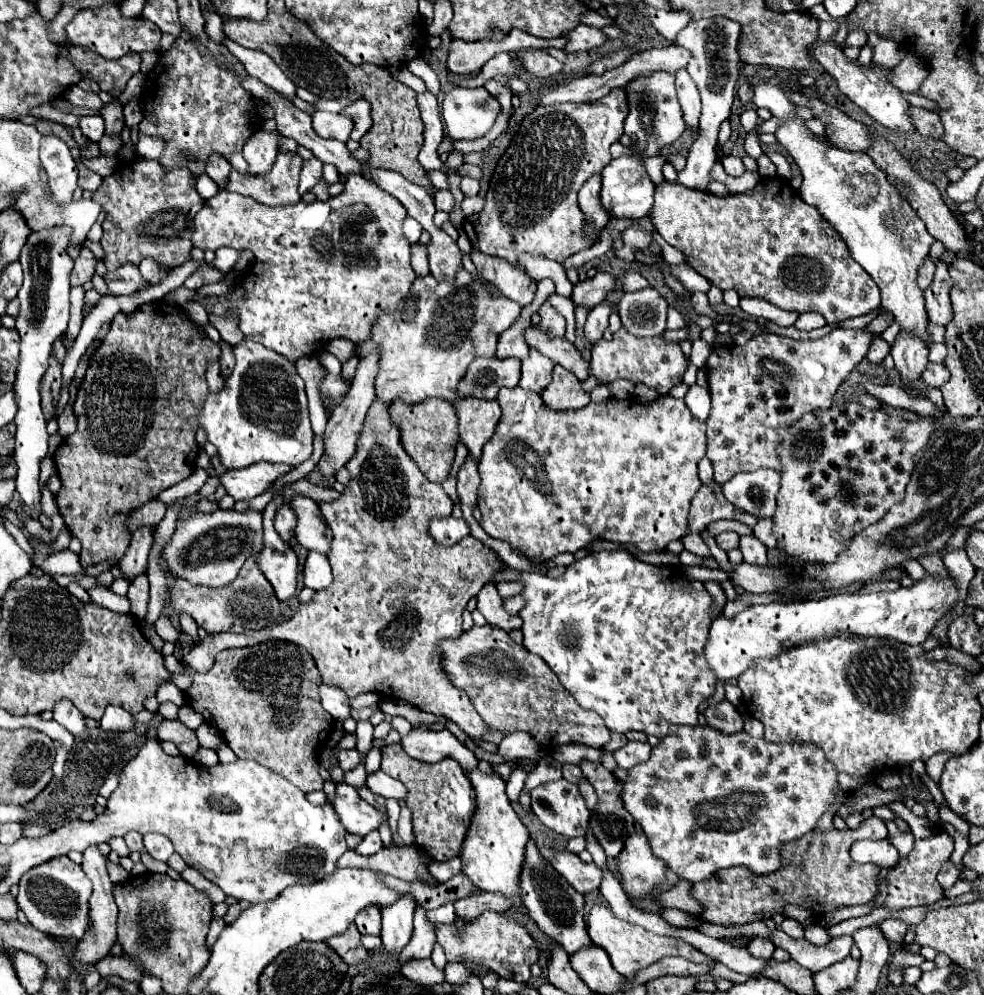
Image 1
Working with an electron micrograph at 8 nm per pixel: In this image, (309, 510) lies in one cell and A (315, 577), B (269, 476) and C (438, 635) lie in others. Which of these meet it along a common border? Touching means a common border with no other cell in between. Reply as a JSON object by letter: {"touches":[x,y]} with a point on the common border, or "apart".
{"A":{"touches":[318,551]},"B":"apart","C":{"touches":[327,525]}}

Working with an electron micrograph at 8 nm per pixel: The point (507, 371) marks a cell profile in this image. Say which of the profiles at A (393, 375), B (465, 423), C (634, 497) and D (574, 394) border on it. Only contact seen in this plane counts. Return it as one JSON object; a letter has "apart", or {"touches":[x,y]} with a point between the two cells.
{"A":{"touches":[466,371]},"B":{"touches":[476,398]},"C":{"touches":[507,387]},"D":"apart"}

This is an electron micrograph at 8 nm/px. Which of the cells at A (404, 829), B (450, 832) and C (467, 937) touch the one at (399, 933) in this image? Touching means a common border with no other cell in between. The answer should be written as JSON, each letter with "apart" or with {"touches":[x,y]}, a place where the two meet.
{"A":"apart","B":"apart","C":"apart"}

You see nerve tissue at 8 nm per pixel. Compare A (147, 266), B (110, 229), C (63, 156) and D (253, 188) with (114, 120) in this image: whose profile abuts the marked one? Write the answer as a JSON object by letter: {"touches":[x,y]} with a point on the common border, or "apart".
{"A":"apart","B":"apart","C":"apart","D":"apart"}

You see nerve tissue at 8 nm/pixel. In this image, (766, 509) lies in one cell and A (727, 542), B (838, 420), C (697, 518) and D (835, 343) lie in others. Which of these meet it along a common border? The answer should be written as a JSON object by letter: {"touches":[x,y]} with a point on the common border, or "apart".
{"A":"apart","B":{"touches":[776,495]},"C":{"touches":[734,503]},"D":{"touches":[750,471]}}

